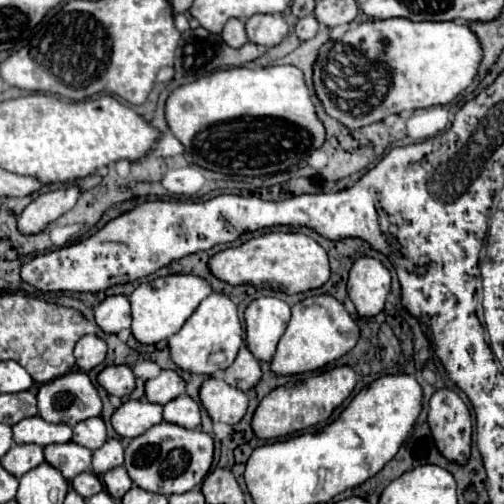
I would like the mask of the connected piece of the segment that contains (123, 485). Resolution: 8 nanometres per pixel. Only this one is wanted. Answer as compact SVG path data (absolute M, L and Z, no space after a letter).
M115 467L111 471L107 471L103 475L103 483L105 483L105 489L107 493L113 497L113 499L121 499L133 485L131 477L127 475L125 467Z

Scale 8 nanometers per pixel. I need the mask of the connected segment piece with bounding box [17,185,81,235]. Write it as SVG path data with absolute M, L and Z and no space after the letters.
M75 185L67 187L67 189L41 193L19 215L19 221L17 221L19 231L23 235L37 235L37 233L41 233L49 223L53 223L63 213L67 213L77 203L79 195L81 195L81 191Z

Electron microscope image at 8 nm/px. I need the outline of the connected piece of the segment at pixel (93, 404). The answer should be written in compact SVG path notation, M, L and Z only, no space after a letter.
M71 371L63 377L57 377L49 383L43 383L37 393L37 409L39 417L47 423L69 423L69 427L75 427L79 421L91 419L101 415L101 399L97 395L97 389L89 381L89 377L83 371Z

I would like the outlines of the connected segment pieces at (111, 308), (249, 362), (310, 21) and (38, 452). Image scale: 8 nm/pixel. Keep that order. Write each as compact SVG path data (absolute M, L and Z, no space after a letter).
M113 295L103 299L95 307L95 323L105 333L119 333L131 325L131 307L125 295Z
M241 347L235 361L225 369L223 379L241 391L249 391L261 379L259 361L251 355L247 347Z
M309 15L309 17L303 17L303 19L297 21L297 25L295 25L295 35L297 35L301 41L309 41L309 39L313 39L313 37L317 35L317 29L319 29L317 19L315 19L313 15Z
M13 445L1 459L1 465L5 471L9 471L13 477L23 477L33 467L41 465L43 449L39 445Z

